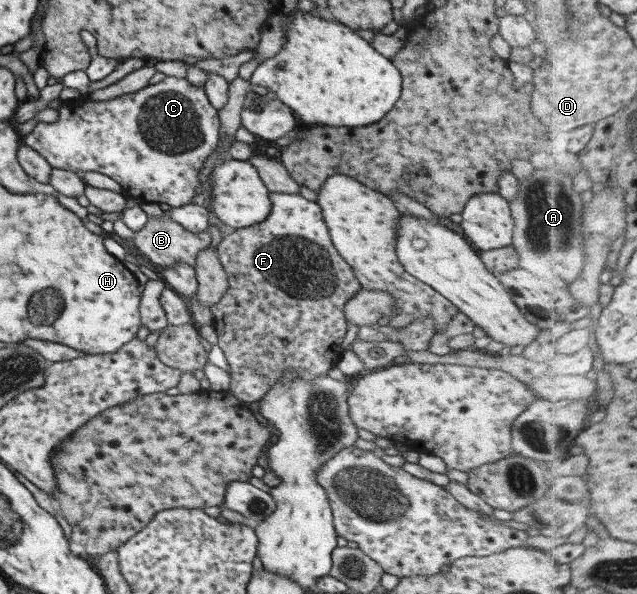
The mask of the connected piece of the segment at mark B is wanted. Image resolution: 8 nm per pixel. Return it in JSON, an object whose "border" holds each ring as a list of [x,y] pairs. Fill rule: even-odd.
{"border":[[[148,216],[142,230],[135,232],[132,242],[150,262],[162,268],[170,266],[175,262],[185,262],[193,266],[198,251],[209,245],[210,236],[207,231],[188,232],[177,222],[165,218],[165,216]]]}

